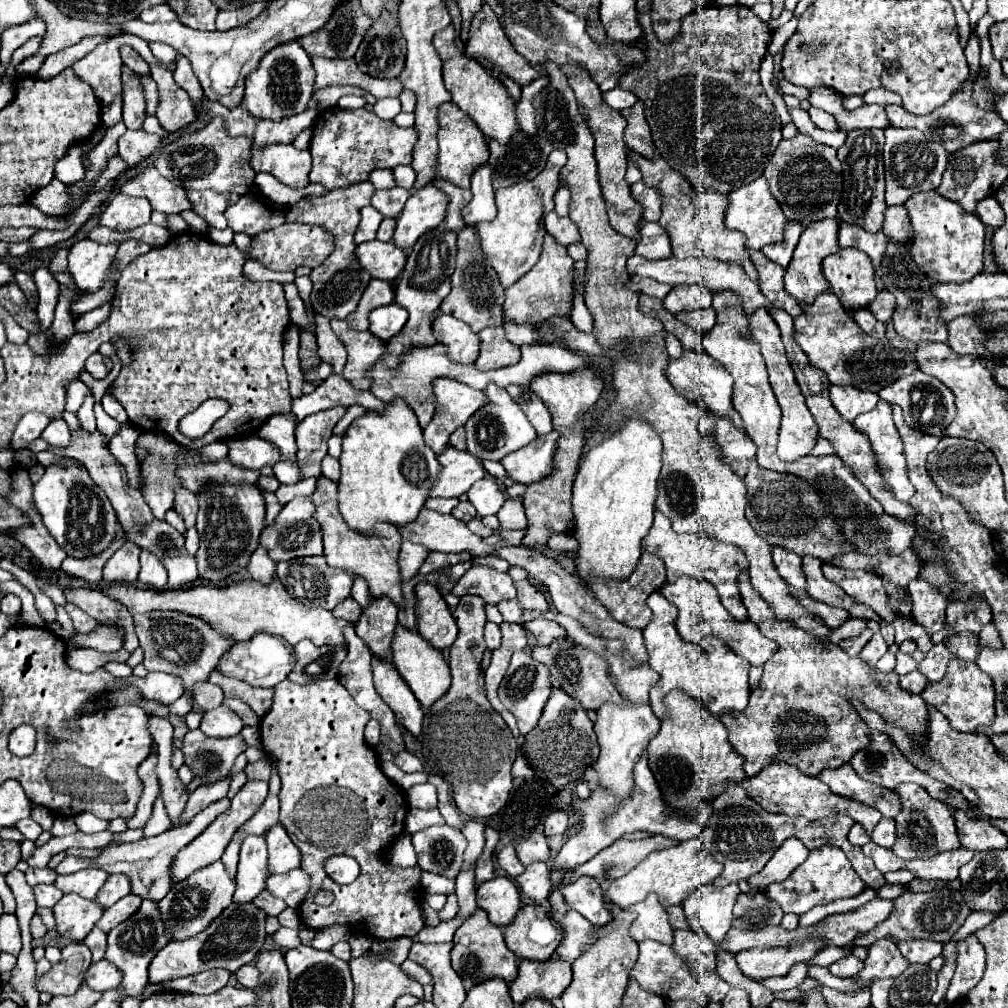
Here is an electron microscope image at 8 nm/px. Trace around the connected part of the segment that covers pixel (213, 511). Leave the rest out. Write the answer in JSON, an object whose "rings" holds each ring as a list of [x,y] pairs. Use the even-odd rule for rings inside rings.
{"rings":[[[207,484],[205,490],[197,494],[199,500],[199,514],[197,514],[197,532],[201,536],[199,550],[195,554],[199,578],[205,582],[211,582],[215,586],[221,586],[225,578],[237,574],[239,570],[247,568],[249,558],[253,550],[259,546],[259,536],[265,528],[265,500],[257,486],[221,486],[221,484]]]}

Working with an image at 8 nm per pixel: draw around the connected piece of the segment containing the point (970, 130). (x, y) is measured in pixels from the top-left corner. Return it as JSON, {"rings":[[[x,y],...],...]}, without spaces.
{"rings":[[[967,82],[957,90],[957,94],[951,96],[951,100],[947,104],[943,104],[941,108],[937,108],[925,116],[913,116],[903,106],[893,106],[893,104],[885,104],[885,112],[887,112],[889,126],[921,130],[921,132],[925,132],[925,136],[929,136],[929,140],[937,140],[947,152],[955,152],[977,140],[995,138],[1007,128],[1007,124],[997,116],[997,112],[987,112],[975,104],[973,84],[967,84]]]}

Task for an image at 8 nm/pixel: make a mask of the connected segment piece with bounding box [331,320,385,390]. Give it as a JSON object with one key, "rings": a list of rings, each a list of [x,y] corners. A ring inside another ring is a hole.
{"rings":[[[331,320],[331,328],[349,352],[349,360],[343,370],[345,378],[357,390],[369,390],[371,378],[367,374],[371,372],[371,368],[375,366],[379,356],[385,352],[383,340],[373,336],[369,330],[359,332],[359,330],[349,328],[349,324],[345,320]]]}

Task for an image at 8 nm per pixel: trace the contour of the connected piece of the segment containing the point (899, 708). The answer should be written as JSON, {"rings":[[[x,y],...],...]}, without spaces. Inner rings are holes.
{"rings":[[[747,570],[741,572],[737,584],[749,620],[763,632],[763,636],[779,644],[777,654],[763,666],[761,684],[751,690],[747,708],[741,714],[723,718],[729,742],[745,760],[743,770],[747,776],[757,774],[763,766],[773,762],[793,764],[809,776],[815,776],[823,768],[839,768],[847,764],[857,750],[869,744],[869,728],[847,704],[847,698],[859,698],[867,708],[911,732],[915,742],[925,740],[927,706],[921,696],[903,690],[899,686],[899,674],[875,672],[861,658],[851,658],[839,646],[843,640],[859,636],[867,629],[863,619],[850,618],[839,628],[829,630],[829,636],[817,638],[803,628],[789,624],[789,620],[777,620],[769,604],[765,604],[749,584]],[[809,714],[815,718],[809,718]]]}

